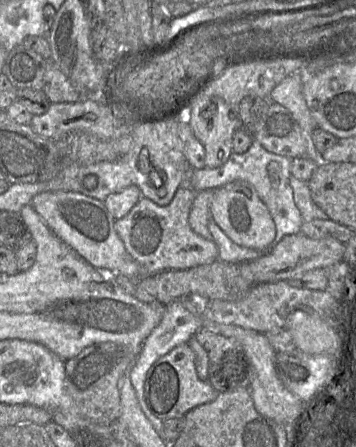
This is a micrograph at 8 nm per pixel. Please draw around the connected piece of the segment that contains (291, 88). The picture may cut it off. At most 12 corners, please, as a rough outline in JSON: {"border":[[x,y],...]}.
{"border":[[293,73],[270,93],[287,108],[307,142],[306,157],[321,163],[312,132],[317,127],[302,94],[303,75]]}

